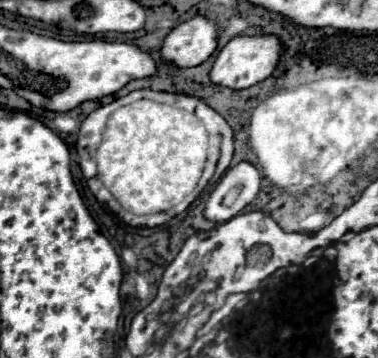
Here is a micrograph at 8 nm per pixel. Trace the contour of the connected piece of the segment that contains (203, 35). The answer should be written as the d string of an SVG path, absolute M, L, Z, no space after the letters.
M193 16L173 28L163 44L161 56L179 68L199 66L217 50L219 28L205 16Z

